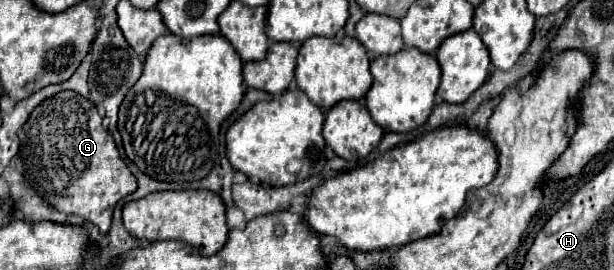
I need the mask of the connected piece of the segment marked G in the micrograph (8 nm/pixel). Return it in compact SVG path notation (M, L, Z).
M58 92L56 96L44 100L36 106L28 122L20 130L20 158L24 162L24 176L30 186L56 210L64 214L74 214L92 222L102 234L110 230L112 212L118 200L136 190L136 178L122 160L114 138L106 128L102 128L102 118L92 102L78 96L76 92Z

